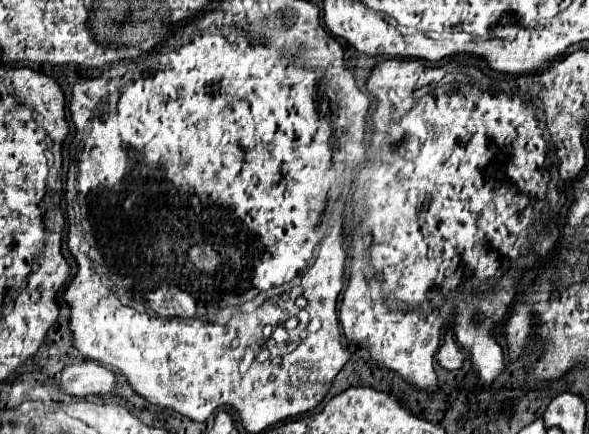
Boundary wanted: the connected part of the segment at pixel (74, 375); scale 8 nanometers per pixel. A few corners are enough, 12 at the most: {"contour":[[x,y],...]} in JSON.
{"contour":[[98,362],[66,366],[60,386],[70,396],[106,394],[116,374]]}

